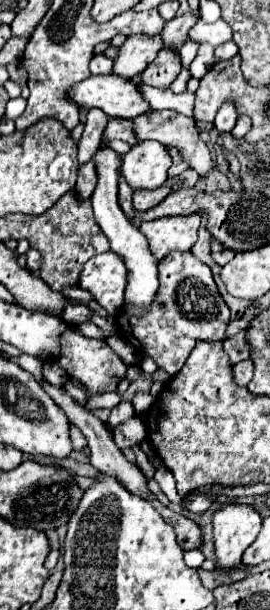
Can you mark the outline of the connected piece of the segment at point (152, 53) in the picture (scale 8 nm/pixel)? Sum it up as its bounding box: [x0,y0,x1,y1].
[112,38,162,78]

